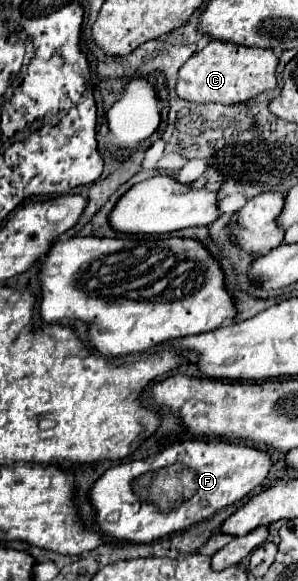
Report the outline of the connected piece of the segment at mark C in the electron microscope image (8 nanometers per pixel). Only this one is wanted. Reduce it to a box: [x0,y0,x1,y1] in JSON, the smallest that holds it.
[177,39,279,103]

